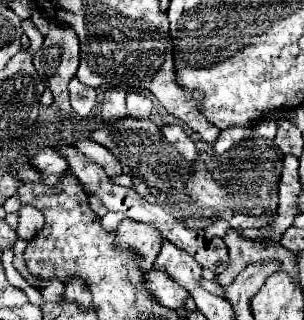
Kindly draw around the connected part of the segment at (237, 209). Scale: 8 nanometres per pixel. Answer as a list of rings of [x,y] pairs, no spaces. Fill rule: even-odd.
[[[125,118],[117,124],[101,124],[91,138],[99,144],[103,144],[111,154],[115,154],[123,166],[123,174],[131,176],[133,190],[149,200],[151,204],[157,204],[165,208],[171,216],[177,220],[183,220],[193,230],[203,230],[215,220],[227,220],[231,228],[243,230],[243,228],[267,228],[277,218],[277,202],[279,202],[279,180],[283,170],[283,152],[275,146],[273,140],[265,138],[247,138],[241,144],[233,146],[229,152],[217,156],[199,152],[197,164],[189,164],[179,152],[175,152],[173,144],[165,140],[165,134],[161,128],[157,128],[151,120],[137,120],[137,118]]]

